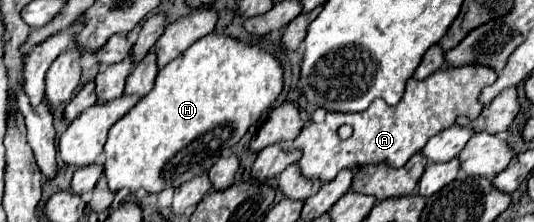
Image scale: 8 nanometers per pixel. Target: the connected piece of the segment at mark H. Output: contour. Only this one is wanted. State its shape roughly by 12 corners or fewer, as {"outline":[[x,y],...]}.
{"outline":[[206,35],[108,131],[108,187],[208,171],[280,95],[274,53]]}

